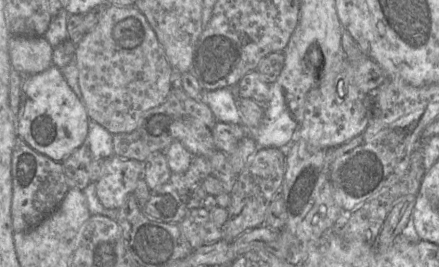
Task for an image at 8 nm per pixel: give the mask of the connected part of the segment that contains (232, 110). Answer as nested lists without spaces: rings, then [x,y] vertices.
[[[234,88],[204,90],[203,102],[211,109],[217,121],[242,125]]]

